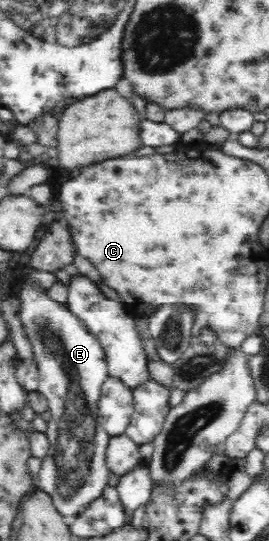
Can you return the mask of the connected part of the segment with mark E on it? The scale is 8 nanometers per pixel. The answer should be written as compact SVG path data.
M34 282L23 283L18 299L21 303L18 316L20 316L26 336L34 349L33 360L39 372L37 390L47 398L49 411L52 414L46 431L50 451L48 456L42 459L37 473L36 486L51 495L52 502L55 503L60 514L73 518L82 506L92 502L104 490L104 486L108 485L110 470L105 452L111 436L97 422L99 417L97 402L101 386L110 375L107 363L108 355L104 353L104 346L100 343L100 339L88 331L86 323L80 321L70 311L67 303L52 299L48 292L40 292L40 288Z

